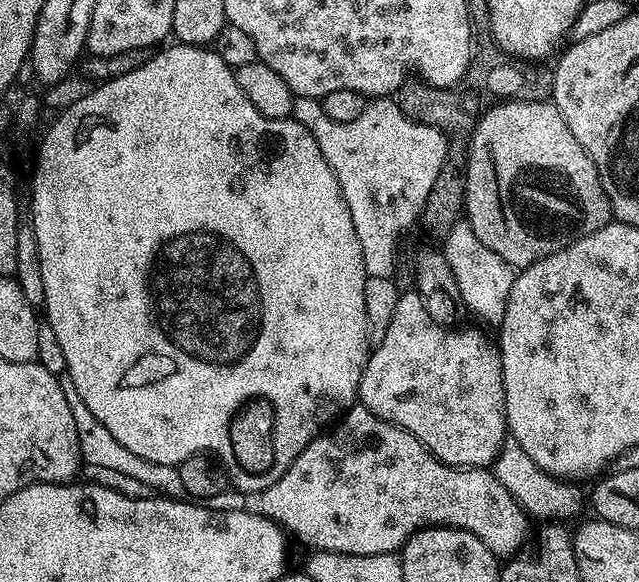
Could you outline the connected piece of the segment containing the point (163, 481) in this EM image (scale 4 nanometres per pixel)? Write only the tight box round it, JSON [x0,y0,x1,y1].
[60,374,186,499]

